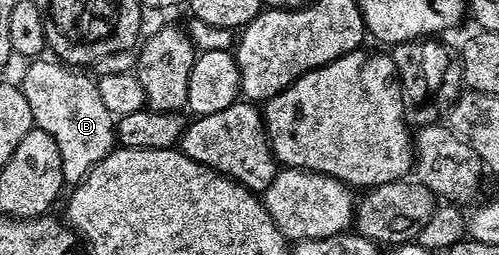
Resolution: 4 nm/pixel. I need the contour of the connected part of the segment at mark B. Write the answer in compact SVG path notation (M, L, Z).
M39 58L28 63L31 65L23 72L21 87L25 99L29 101L29 110L33 110L35 127L45 130L45 134L57 142L57 150L61 150L63 179L68 185L74 186L93 165L115 151L117 120L109 110L105 110L99 85L94 79L90 80L79 73L82 71L72 70L54 59L47 59Z

